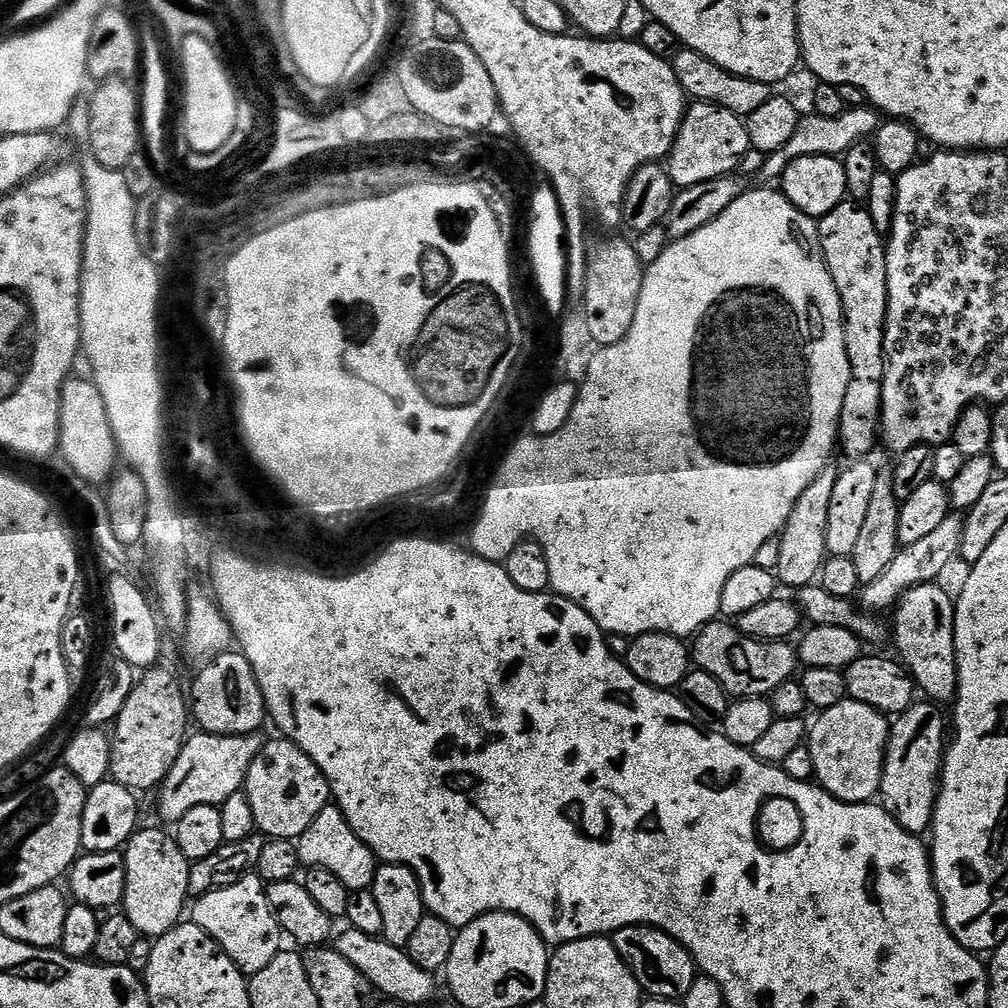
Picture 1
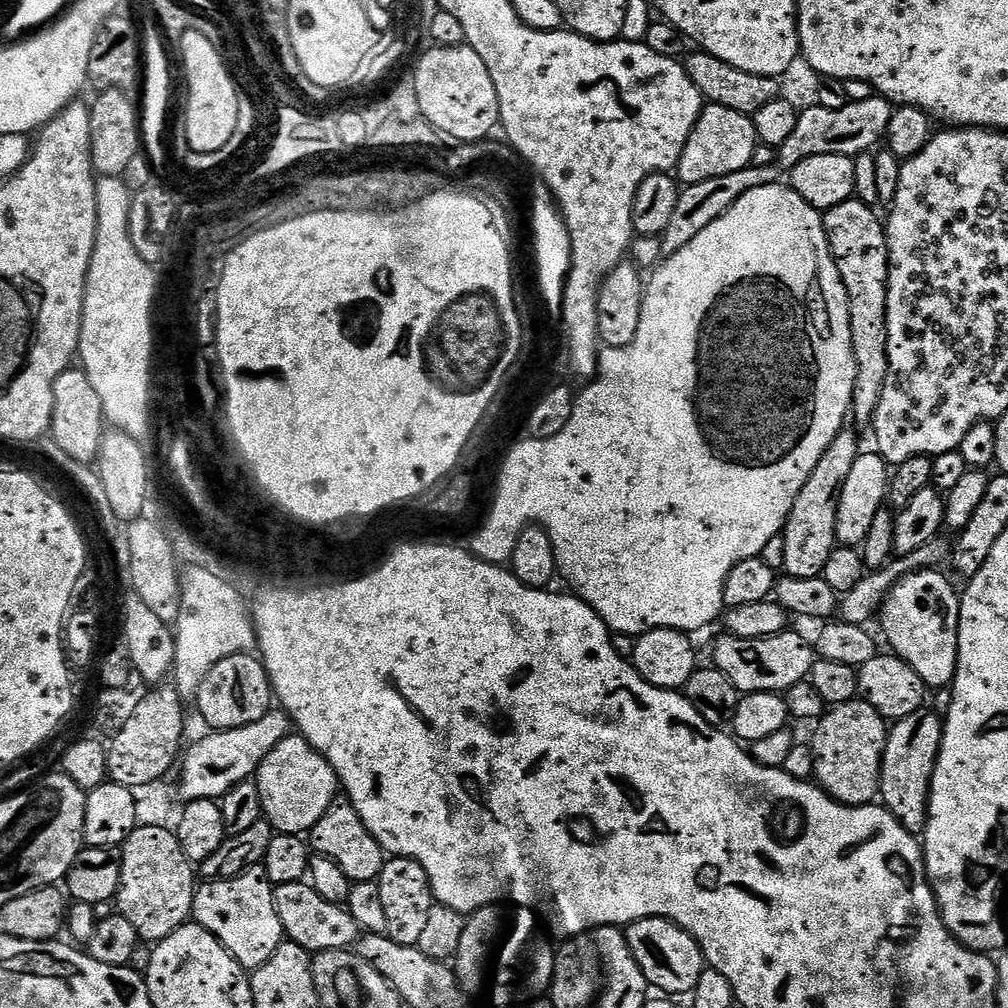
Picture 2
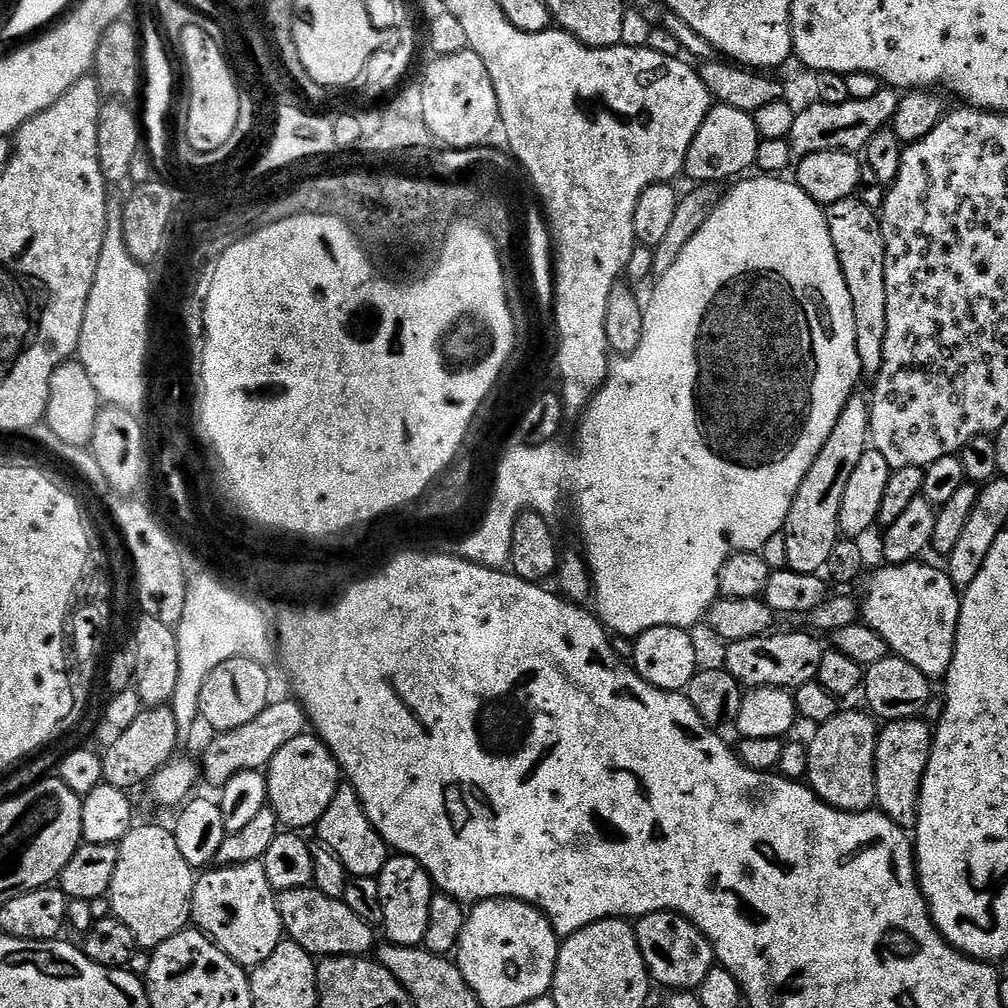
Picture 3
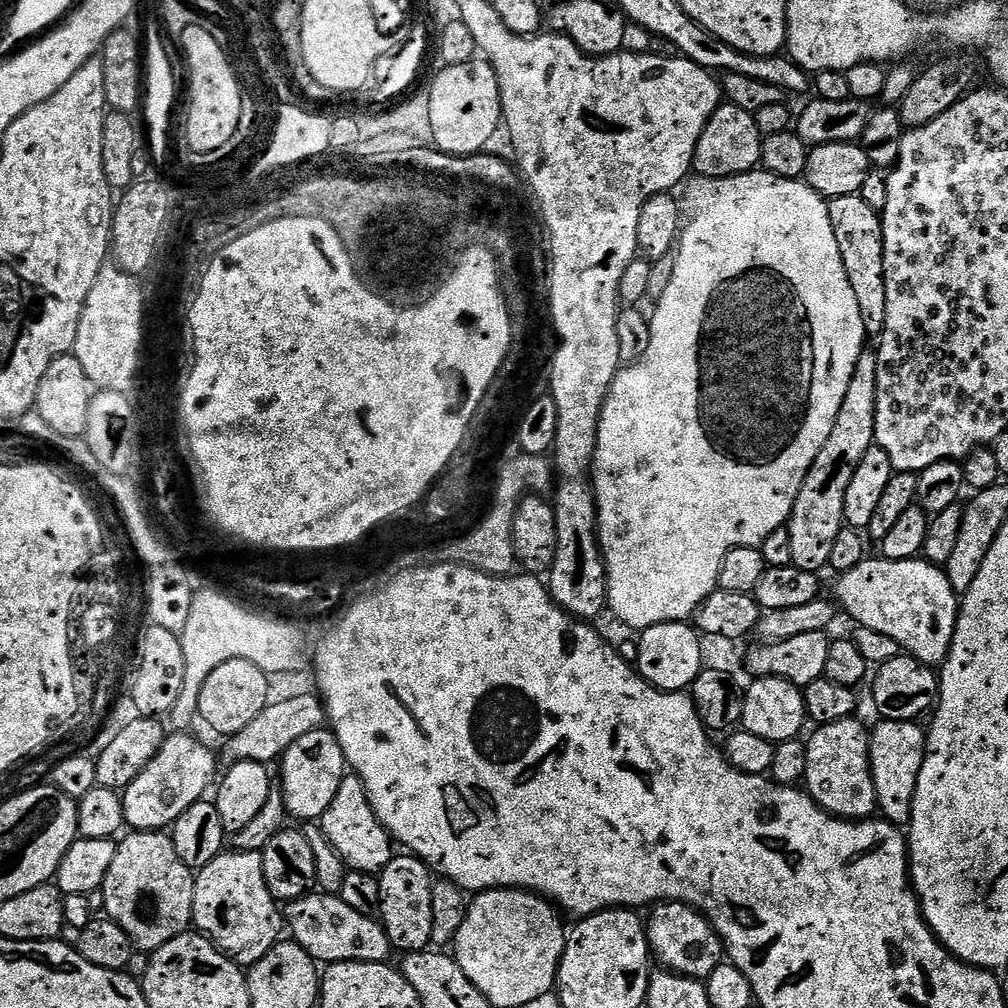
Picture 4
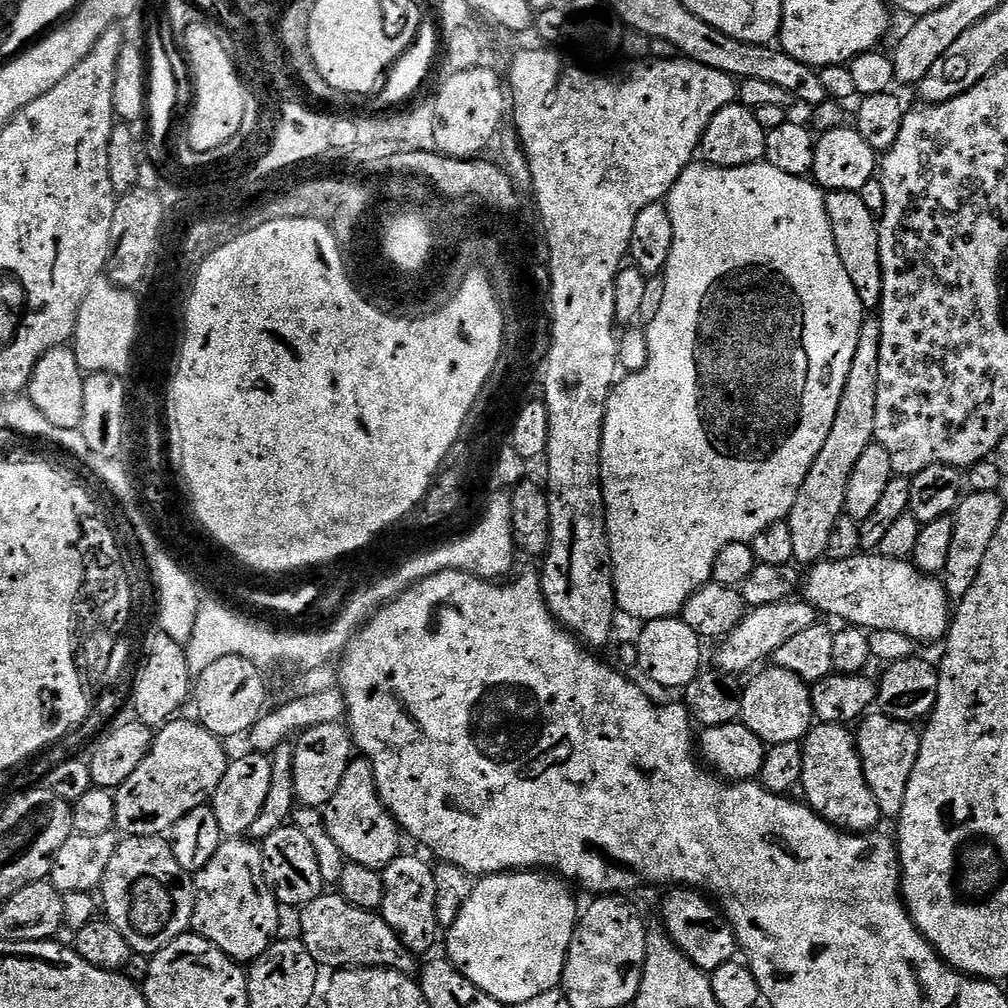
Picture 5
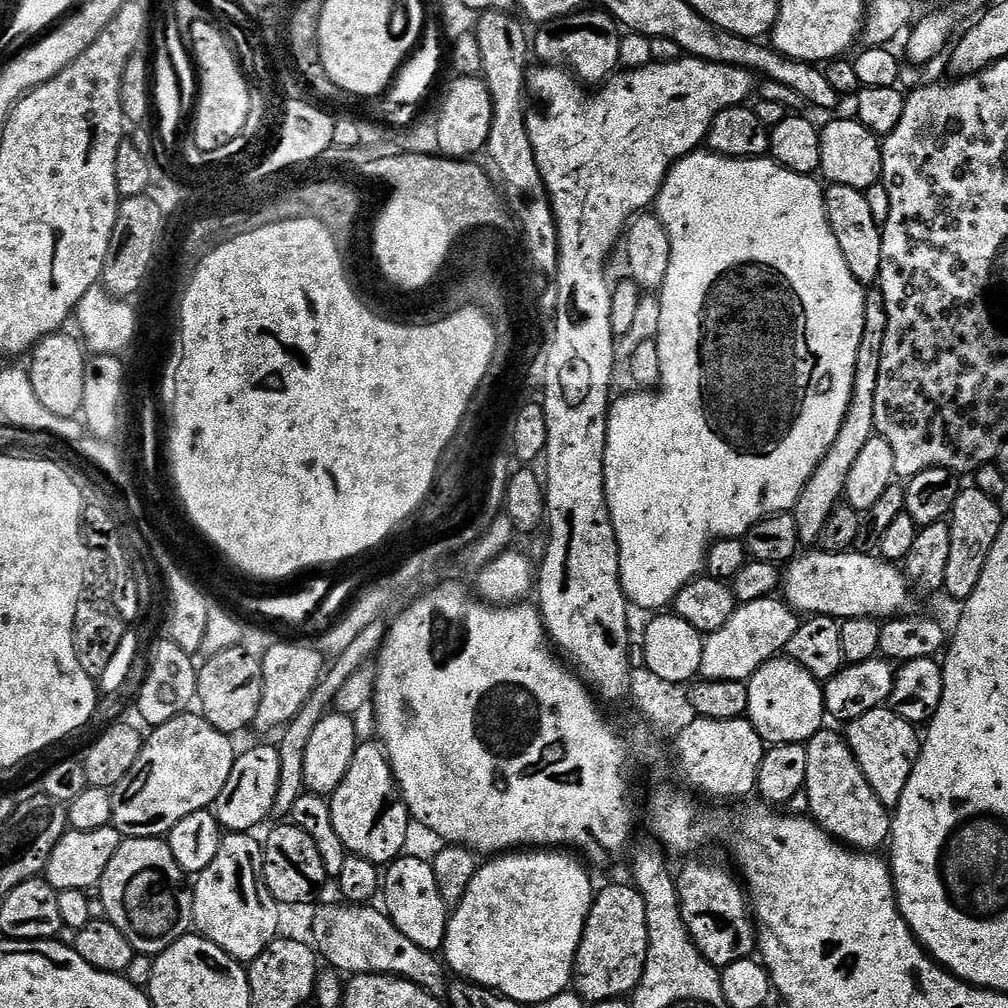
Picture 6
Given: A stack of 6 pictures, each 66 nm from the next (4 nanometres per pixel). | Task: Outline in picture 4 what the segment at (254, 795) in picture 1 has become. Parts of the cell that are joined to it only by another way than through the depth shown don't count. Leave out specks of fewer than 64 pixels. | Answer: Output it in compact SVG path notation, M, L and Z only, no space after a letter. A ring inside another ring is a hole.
M327 727L298 738L294 746L285 750L278 767L278 784L284 793L289 817L297 816L300 822L316 822L326 814L330 802L334 802L334 794L338 794L338 786L342 786L346 775L342 746L338 746L338 738Z

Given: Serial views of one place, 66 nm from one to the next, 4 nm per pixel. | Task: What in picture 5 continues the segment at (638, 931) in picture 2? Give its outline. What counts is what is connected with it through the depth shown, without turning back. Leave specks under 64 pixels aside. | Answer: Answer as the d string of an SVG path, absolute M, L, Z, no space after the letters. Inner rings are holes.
M676 886L671 890L673 892L664 900L664 921L662 921L662 927L667 932L668 937L680 947L682 954L686 954L686 958L690 958L690 962L694 962L694 966L698 966L702 971L709 974L714 970L718 970L718 966L737 959L736 932L732 929L732 925L729 924L728 919L725 918L719 907L705 893L695 888Z

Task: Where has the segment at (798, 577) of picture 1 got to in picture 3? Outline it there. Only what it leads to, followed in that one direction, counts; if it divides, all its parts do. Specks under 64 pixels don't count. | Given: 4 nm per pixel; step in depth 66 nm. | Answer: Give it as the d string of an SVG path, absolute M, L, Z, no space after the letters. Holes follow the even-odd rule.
M854 394L846 402L842 414L838 414L838 422L834 422L834 430L830 430L826 446L818 450L814 466L810 466L806 478L802 478L802 486L798 486L798 494L794 494L790 514L782 529L786 540L787 567L793 572L810 574L827 569L830 550L834 550L836 541L842 536L842 494L846 494L846 482L850 482L850 474L854 474L862 454L869 451L871 426L872 409L869 401L865 397L863 400L860 394Z

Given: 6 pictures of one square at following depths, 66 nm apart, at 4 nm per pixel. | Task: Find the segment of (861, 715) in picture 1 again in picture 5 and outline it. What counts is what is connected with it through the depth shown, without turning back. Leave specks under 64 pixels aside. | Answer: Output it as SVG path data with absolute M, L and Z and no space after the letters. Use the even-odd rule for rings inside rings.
M817 723L808 731L802 743L804 745L804 758L802 760L802 778L799 787L804 788L805 797L803 796L803 799L808 807L816 811L829 824L835 824L837 828L846 832L863 834L879 829L881 827L880 823L882 823L880 807L864 777L858 740L853 729L843 724Z

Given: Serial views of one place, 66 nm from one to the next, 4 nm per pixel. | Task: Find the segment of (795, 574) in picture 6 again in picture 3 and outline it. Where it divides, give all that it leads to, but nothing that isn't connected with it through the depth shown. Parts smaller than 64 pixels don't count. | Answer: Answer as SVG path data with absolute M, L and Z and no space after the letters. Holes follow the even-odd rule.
M924 563L880 566L872 577L869 575L864 600L862 596L862 620L888 643L891 655L918 666L930 678L943 678L954 658L962 596L943 567L931 568Z

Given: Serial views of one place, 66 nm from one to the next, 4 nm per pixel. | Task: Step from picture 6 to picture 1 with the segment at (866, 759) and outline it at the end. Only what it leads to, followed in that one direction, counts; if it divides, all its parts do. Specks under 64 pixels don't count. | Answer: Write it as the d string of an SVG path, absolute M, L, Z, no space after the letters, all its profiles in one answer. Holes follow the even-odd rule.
M932 702L913 703L911 708L891 721L888 752L884 756L884 773L878 793L879 803L904 827L906 832L924 834L931 829L932 812L946 751L944 716Z

